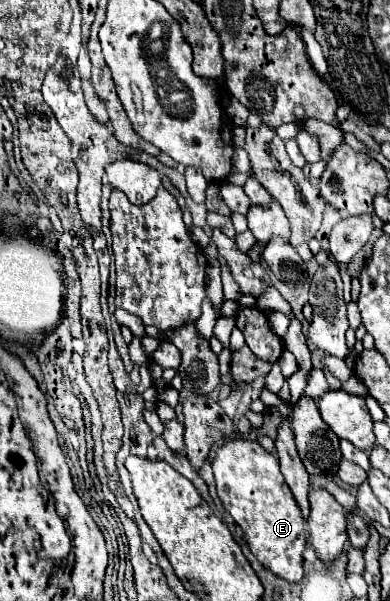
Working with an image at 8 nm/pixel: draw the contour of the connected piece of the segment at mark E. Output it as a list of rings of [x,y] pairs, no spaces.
[[[229,440],[217,450],[213,474],[217,494],[225,510],[245,532],[253,556],[283,580],[299,582],[303,578],[303,550],[307,548],[307,530],[301,510],[279,472],[279,460],[269,454],[257,440]]]

